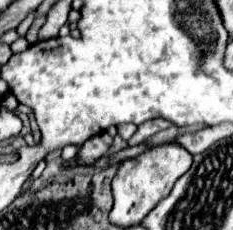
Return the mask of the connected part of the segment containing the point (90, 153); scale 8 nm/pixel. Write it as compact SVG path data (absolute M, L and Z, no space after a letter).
M107 132L91 136L91 138L79 148L79 152L77 152L77 156L75 156L77 166L93 166L101 156L107 154L107 150L111 148L111 144L113 144L113 138L111 138Z

